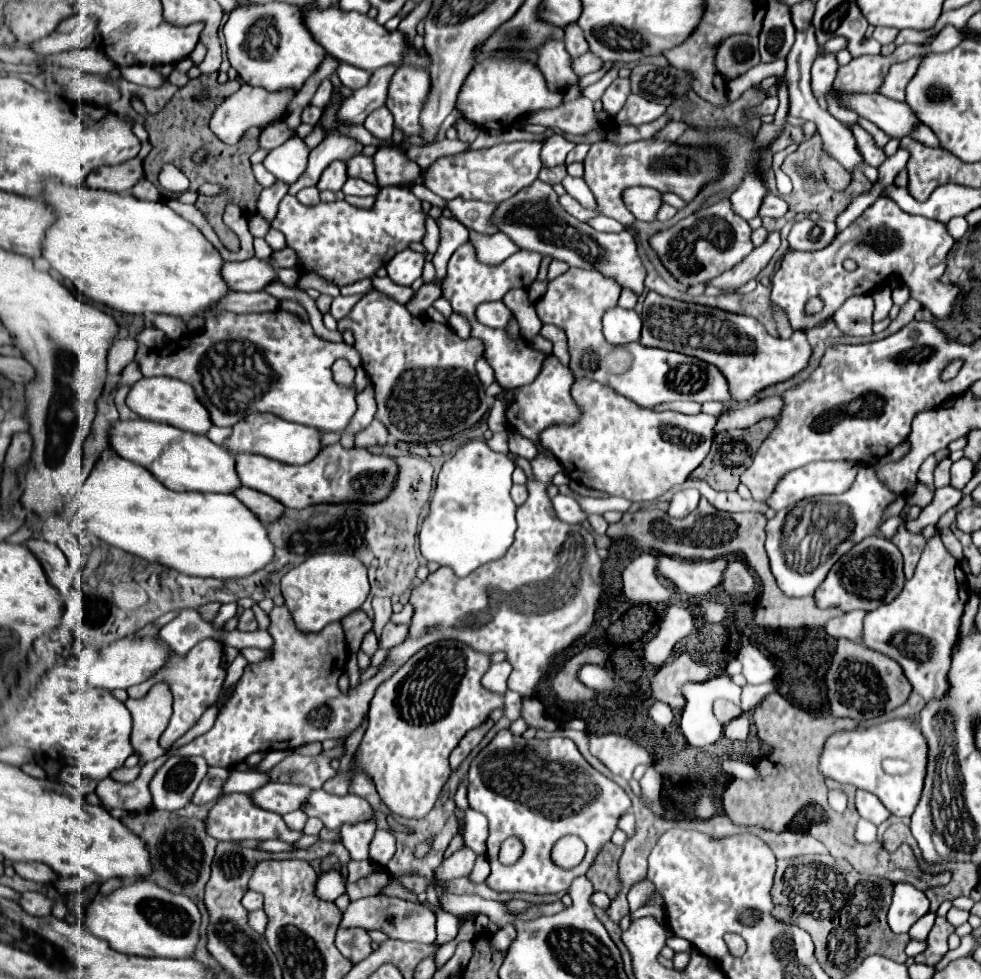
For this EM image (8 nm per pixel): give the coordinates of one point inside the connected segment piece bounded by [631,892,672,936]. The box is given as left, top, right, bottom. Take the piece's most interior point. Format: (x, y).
(655, 907)

